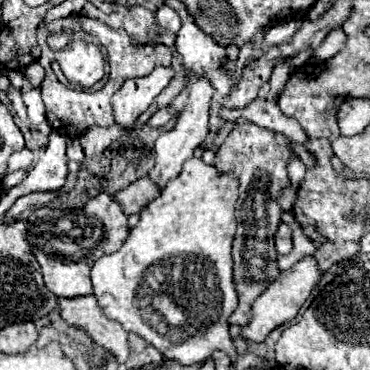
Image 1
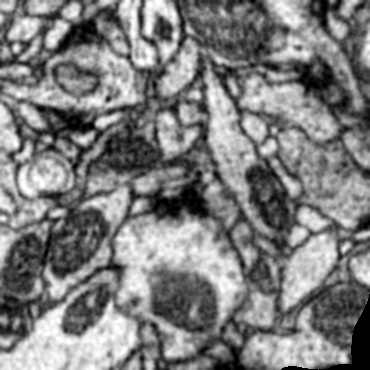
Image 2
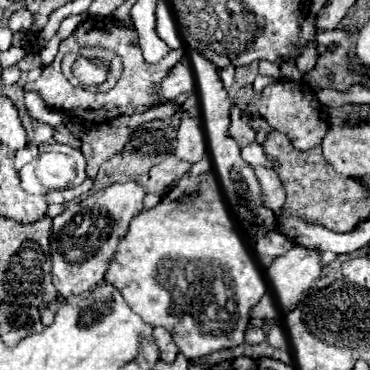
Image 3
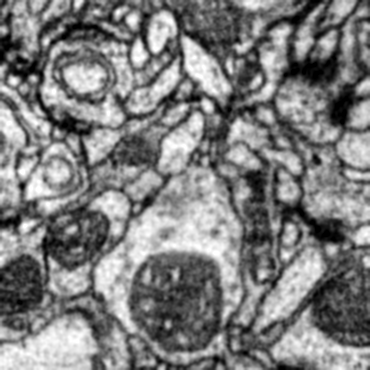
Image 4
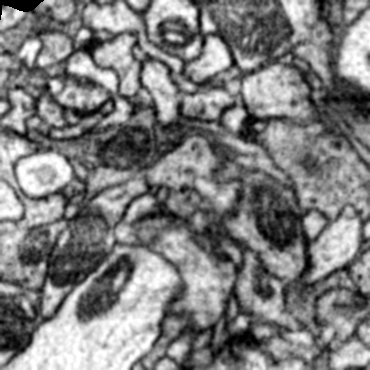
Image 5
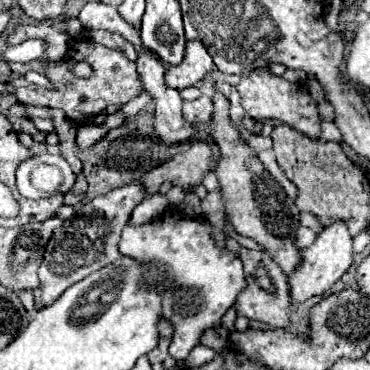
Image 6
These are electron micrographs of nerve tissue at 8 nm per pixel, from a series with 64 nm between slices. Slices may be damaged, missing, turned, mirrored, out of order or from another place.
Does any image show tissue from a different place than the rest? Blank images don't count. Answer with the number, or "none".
none

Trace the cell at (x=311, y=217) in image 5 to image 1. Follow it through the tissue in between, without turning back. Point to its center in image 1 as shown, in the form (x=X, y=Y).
(x=284, y=236)

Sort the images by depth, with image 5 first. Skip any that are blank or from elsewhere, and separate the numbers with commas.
5, 6, 2, 3, 4, 1

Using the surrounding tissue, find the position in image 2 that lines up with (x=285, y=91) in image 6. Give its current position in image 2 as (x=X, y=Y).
(x=288, y=91)

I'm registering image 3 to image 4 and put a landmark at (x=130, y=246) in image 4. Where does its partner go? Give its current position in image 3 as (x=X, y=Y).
(x=138, y=243)

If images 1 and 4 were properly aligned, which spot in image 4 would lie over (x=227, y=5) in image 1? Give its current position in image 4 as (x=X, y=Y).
(x=216, y=4)

